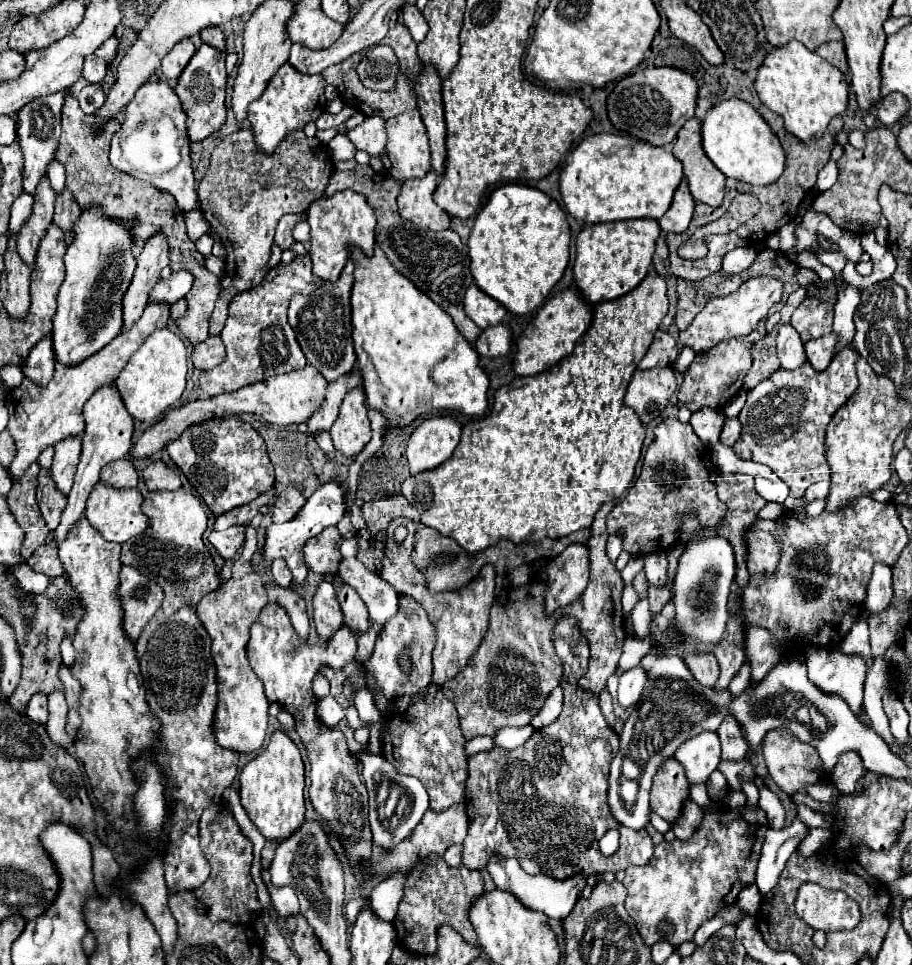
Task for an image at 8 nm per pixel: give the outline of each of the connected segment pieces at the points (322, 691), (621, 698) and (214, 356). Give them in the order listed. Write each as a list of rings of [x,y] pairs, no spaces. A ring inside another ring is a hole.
[[[318,674],[313,680],[312,690],[318,700],[324,698],[328,694],[328,690],[330,690],[328,680],[322,674]]]
[[[642,666],[624,672],[618,680],[618,704],[624,708],[634,706],[644,690],[644,684],[646,684],[646,672]]]
[[[210,336],[208,340],[194,346],[192,362],[200,370],[210,370],[224,360],[224,354],[226,354],[226,350],[224,350],[220,336]]]

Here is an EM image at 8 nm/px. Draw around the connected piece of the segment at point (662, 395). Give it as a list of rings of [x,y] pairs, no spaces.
[[[650,368],[650,370],[636,370],[624,396],[624,404],[634,408],[636,414],[644,424],[650,424],[660,416],[660,412],[670,402],[670,396],[676,392],[676,376],[672,368]]]

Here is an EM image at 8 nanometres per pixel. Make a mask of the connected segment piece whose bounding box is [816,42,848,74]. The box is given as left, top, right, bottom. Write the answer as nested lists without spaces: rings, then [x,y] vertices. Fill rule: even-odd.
[[[826,42],[822,44],[816,52],[820,52],[820,56],[830,62],[834,68],[838,68],[842,74],[848,72],[848,64],[846,64],[846,52],[844,52],[844,44],[842,42]]]

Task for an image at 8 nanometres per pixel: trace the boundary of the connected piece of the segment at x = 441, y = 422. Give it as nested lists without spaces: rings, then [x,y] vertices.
[[[434,416],[420,422],[410,434],[406,458],[410,474],[436,468],[446,462],[460,442],[460,422],[452,416]]]

